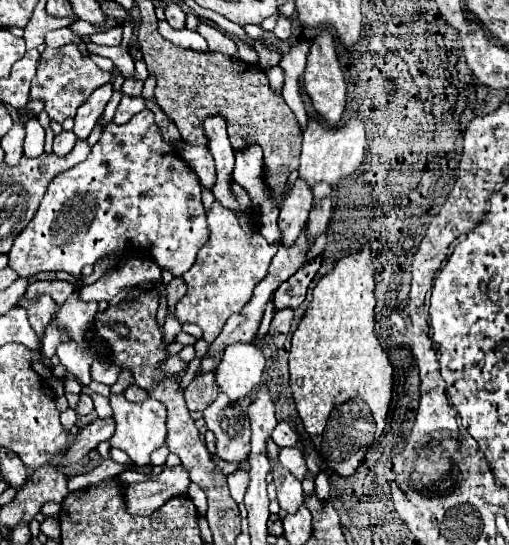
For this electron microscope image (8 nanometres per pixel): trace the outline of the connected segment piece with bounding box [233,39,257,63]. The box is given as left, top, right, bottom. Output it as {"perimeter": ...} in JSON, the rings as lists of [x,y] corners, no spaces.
{"perimeter":[[[233,39],[235,43],[237,43],[237,49],[239,49],[239,55],[241,55],[241,59],[245,61],[245,63],[255,63],[257,61],[257,53],[253,51],[253,47],[251,45],[247,45],[245,41],[241,41],[241,39]]]}

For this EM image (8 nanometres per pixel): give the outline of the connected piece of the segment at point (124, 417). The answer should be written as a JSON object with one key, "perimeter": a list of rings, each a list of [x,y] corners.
{"perimeter":[[[111,395],[109,401],[113,407],[113,419],[117,425],[115,435],[109,439],[111,447],[125,451],[137,467],[147,465],[151,461],[151,453],[161,445],[165,445],[165,437],[167,437],[165,407],[153,397],[147,397],[143,403],[129,403],[123,395]]]}

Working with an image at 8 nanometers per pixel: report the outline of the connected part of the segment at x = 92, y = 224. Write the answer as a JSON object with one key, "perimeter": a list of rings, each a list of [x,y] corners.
{"perimeter":[[[143,109],[123,125],[115,125],[113,121],[103,125],[101,139],[93,145],[89,157],[51,181],[31,225],[13,241],[9,267],[19,277],[31,277],[39,271],[65,271],[79,277],[85,265],[95,265],[111,253],[119,257],[147,253],[161,269],[181,277],[193,265],[199,247],[207,241],[207,233],[205,207],[201,203],[201,187],[195,171],[179,157],[175,145],[163,139],[155,123],[155,113]]]}

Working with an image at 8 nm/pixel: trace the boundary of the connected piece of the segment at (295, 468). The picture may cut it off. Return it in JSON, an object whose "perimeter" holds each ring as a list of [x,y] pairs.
{"perimeter":[[[279,449],[279,457],[277,457],[279,465],[283,465],[285,469],[289,469],[299,481],[303,481],[303,477],[307,475],[307,465],[305,459],[301,455],[301,451],[295,449]]]}

